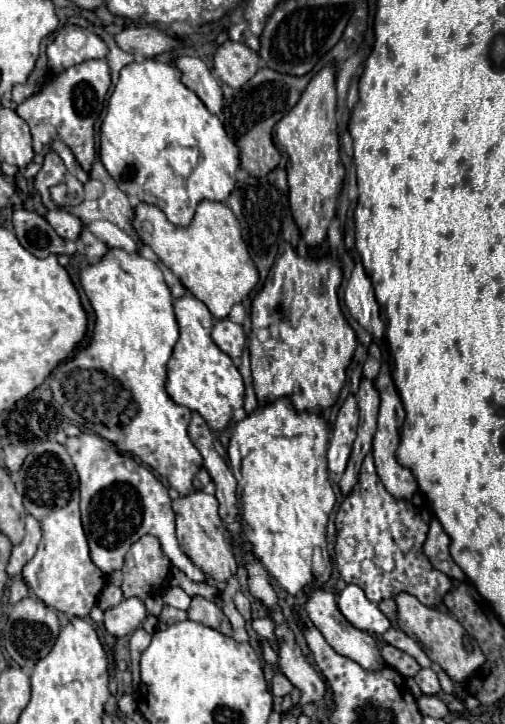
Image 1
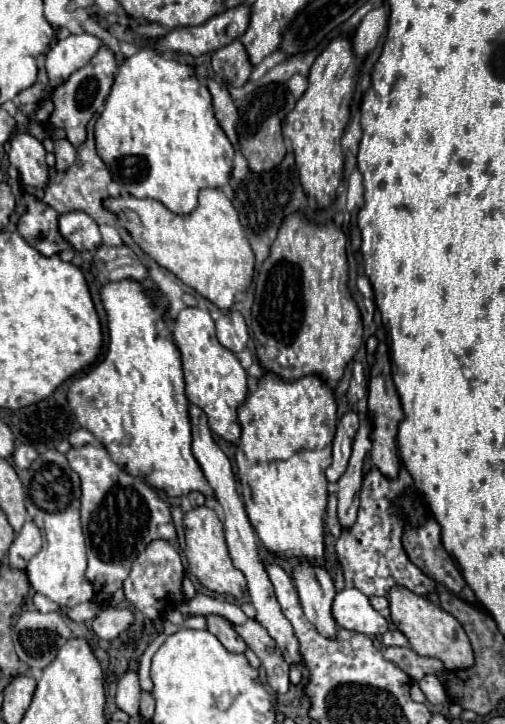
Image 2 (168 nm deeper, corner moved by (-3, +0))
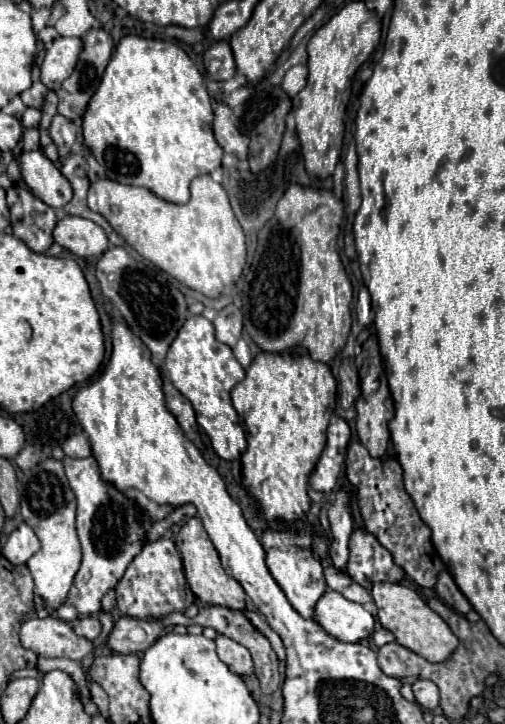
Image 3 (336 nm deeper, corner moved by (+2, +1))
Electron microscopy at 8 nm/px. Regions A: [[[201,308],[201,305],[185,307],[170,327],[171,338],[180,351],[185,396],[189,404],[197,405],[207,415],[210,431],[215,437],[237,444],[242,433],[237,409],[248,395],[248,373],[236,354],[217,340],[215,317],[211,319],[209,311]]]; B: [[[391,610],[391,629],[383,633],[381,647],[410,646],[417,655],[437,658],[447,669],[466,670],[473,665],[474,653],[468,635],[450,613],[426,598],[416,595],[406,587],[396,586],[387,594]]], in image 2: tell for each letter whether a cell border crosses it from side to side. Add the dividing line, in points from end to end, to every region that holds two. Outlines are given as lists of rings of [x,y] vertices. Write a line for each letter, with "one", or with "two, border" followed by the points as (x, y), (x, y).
A: one
B: two, border (391, 627), (395, 627), (406, 638), (408, 645)

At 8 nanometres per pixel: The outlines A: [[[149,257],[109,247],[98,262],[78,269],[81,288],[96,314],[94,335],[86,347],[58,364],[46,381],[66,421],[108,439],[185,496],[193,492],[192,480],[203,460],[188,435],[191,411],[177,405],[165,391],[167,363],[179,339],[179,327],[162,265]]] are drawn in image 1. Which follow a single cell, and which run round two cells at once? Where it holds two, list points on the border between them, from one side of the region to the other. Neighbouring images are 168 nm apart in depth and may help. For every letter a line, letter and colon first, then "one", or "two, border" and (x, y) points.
A: one

